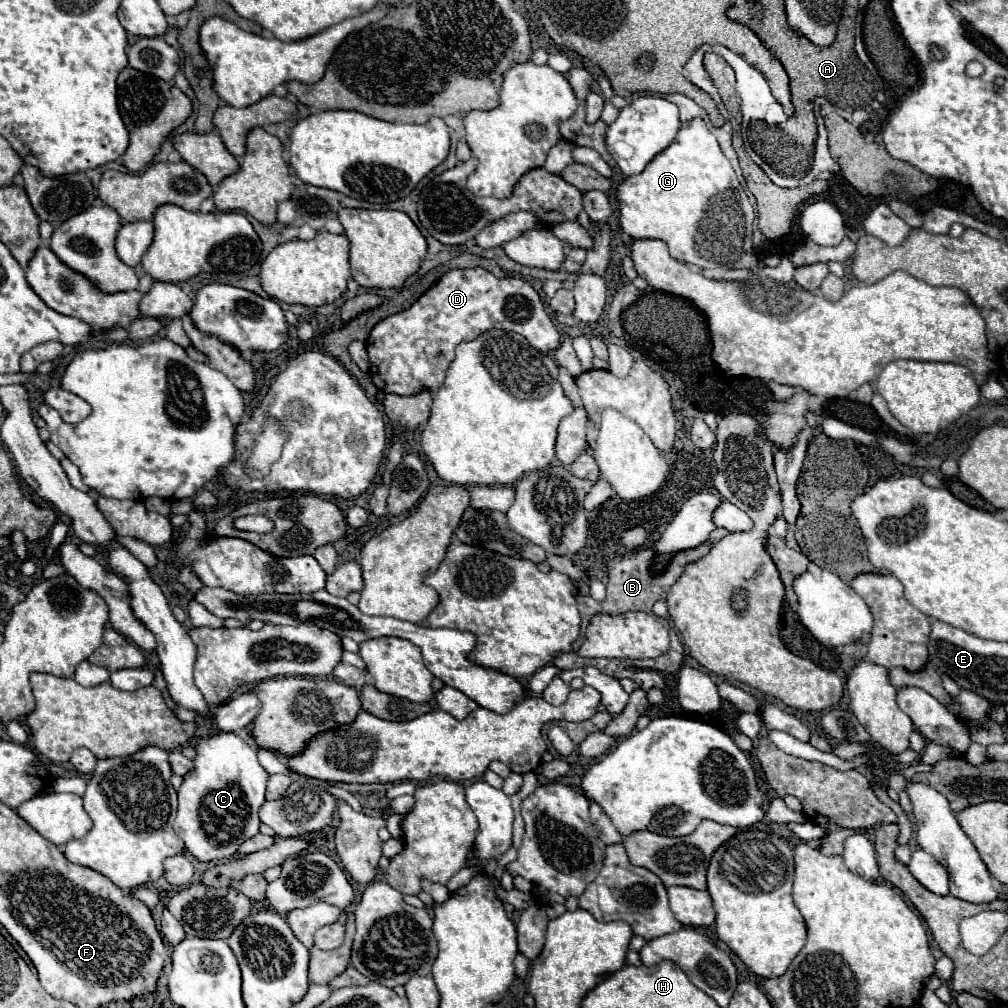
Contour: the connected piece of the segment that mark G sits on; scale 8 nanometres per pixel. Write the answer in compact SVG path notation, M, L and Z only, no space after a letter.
M701 118L691 120L677 132L673 144L659 152L641 174L629 176L621 182L617 190L617 202L621 212L621 228L627 236L635 240L657 238L669 246L669 252L675 260L695 264L701 268L751 268L757 274L771 276L775 282L791 282L795 266L787 256L781 258L781 268L767 270L757 268L757 256L753 254L752 232L755 219L755 209L751 206L747 194L743 192L735 170L731 168L729 160L723 156L717 138L711 134L707 124Z

